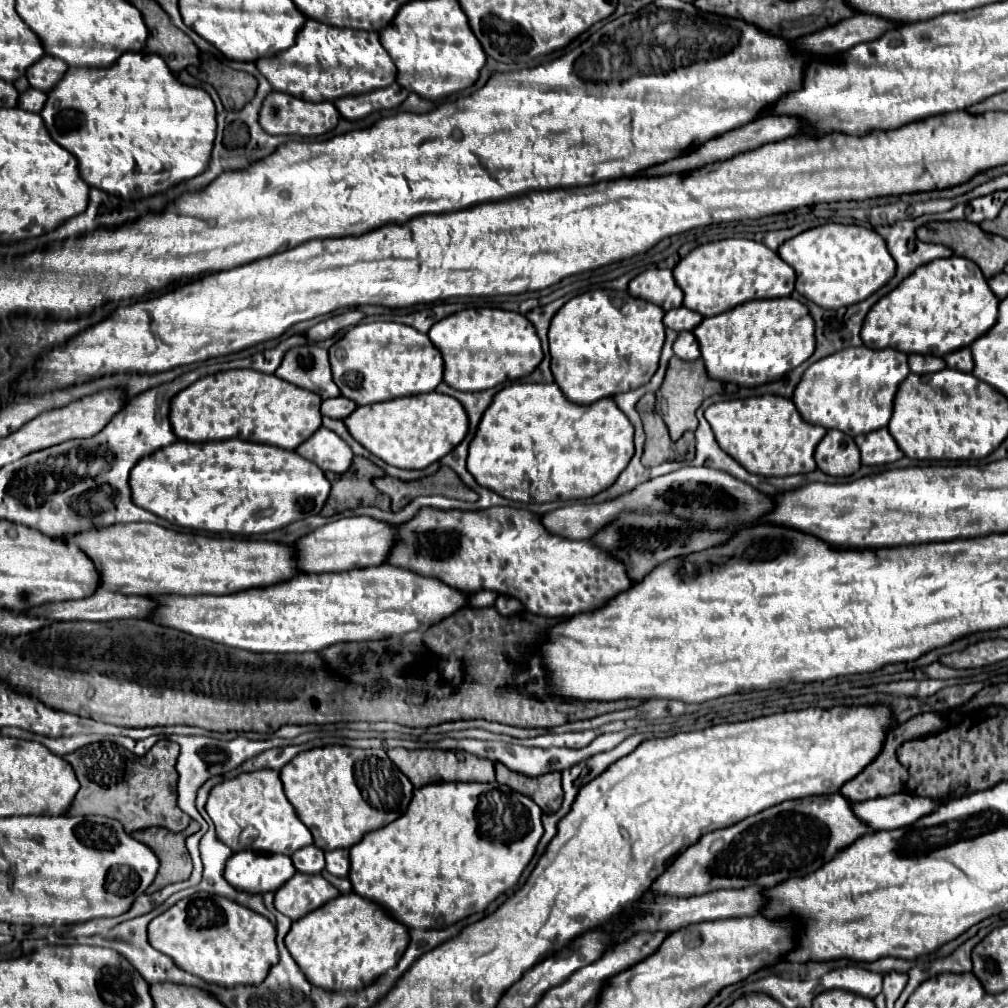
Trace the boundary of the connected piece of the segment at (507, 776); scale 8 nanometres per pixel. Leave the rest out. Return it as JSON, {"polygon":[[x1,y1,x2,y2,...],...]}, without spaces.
{"polygon":[[495,763,495,771,497,771,499,783,509,785,515,791,523,793,525,797,533,799,543,813,555,813,561,807,561,801,563,801,561,773,527,777,527,775,517,775,515,771,507,769,503,763]]}

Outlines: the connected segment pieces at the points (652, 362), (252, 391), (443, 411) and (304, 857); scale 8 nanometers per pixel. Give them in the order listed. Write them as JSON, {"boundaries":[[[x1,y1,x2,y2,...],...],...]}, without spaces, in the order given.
{"boundaries":[[[595,289,567,301,557,315,551,319,549,329,549,351,551,351,551,371,555,383,561,387,565,397,573,403,589,405,603,397,613,397,617,393,627,393,645,385,659,367,659,357,665,341,663,327,665,311,645,299,635,299,627,293,613,293,609,289]],[[233,369,203,377,173,397,171,427,181,441,245,439,281,449,297,449,321,425,321,397,313,391,253,369]],[[423,393,399,397,377,405,363,405,345,419,345,425,355,441,389,465,401,469,425,469,445,457,469,431,467,411,457,399,443,393]],[[309,845,309,847,303,847,301,851,295,851,293,857,291,857,295,869,299,873,309,873,309,875,317,875,325,869,325,857,323,857,323,851,315,845]]]}

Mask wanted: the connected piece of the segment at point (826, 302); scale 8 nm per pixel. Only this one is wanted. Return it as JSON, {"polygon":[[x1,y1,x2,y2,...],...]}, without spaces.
{"polygon":[[827,223,809,229,785,241,779,247,779,255,797,273,795,289,825,309,855,305,873,295,895,275,895,261,889,255,881,235,859,225]]}

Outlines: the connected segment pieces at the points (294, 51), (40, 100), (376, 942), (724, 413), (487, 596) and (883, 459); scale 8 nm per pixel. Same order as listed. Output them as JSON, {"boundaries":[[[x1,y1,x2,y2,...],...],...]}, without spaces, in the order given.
{"boundaries":[[[313,19,305,21,291,49,273,57,257,59,255,65,275,91,289,93,313,103,335,101,345,95,359,95,389,87,397,73,375,31,339,29]],[[27,89,25,93,19,95,19,107,25,111,31,111,31,113,39,113,41,107,45,105,45,99,47,99,47,95,43,91]],[[355,893,339,895,337,899,325,903,325,907,293,921,291,931,285,937,289,953,309,983,331,991,357,991,371,985,399,963,407,943,409,929,405,925,391,919,379,905,369,903]],[[779,395,713,403,705,411,705,419,709,421,721,449,725,449,749,473,765,477,785,477,815,471,817,463,813,459,813,451,827,433,825,427,805,423,801,415,797,415,793,401]],[[477,591,469,599,469,607,491,607,497,599,497,593,493,591]],[[887,429,873,431,873,435,857,435,855,443,861,451,863,465,885,465,895,463,903,457,903,451,897,447]]]}

